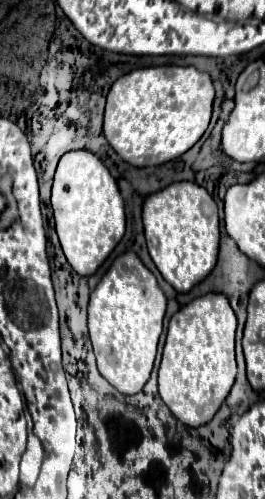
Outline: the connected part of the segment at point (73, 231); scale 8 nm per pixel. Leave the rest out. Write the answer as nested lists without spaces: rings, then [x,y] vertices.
[[[87,149],[69,151],[59,159],[51,189],[55,231],[69,265],[79,275],[93,275],[125,235],[125,201],[103,161]]]

